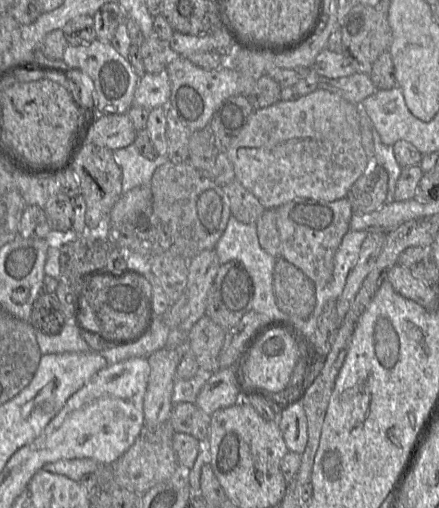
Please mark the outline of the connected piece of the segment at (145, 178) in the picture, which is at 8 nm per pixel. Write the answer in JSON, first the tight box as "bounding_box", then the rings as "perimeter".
{"bounding_box":[113,144,169,193],"perimeter":[[[134,144],[114,150],[113,157],[122,171],[122,193],[142,184],[150,184],[156,168],[169,161],[167,155],[149,160],[138,152]]]}

